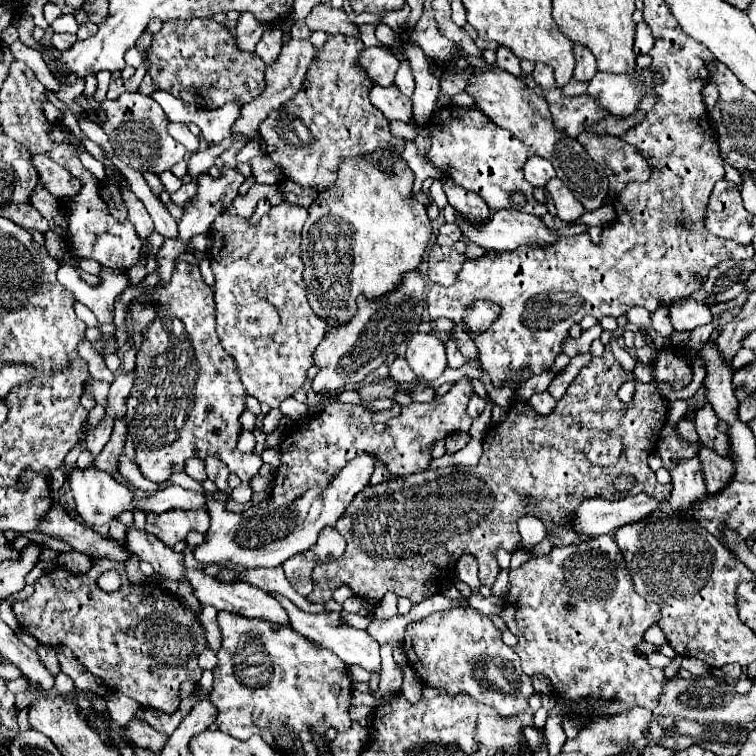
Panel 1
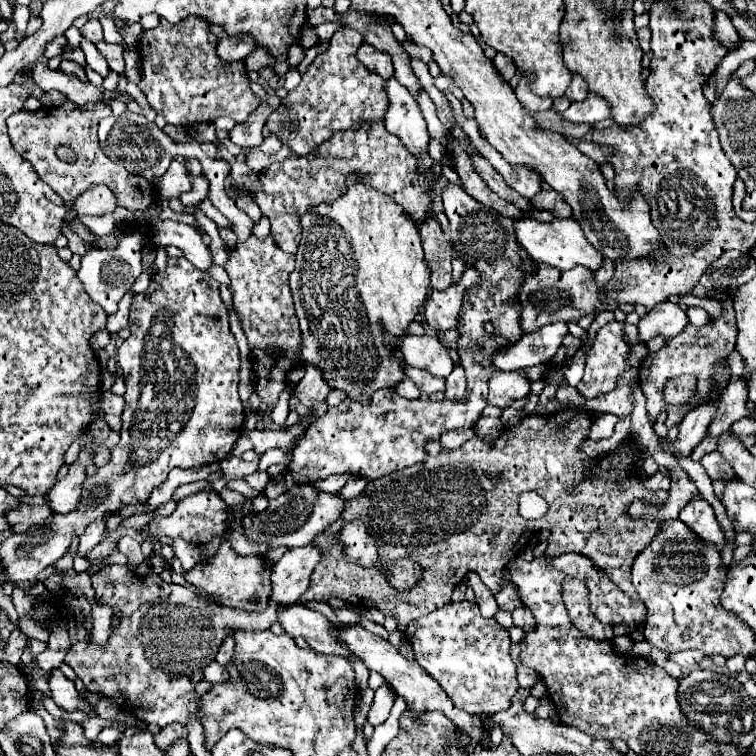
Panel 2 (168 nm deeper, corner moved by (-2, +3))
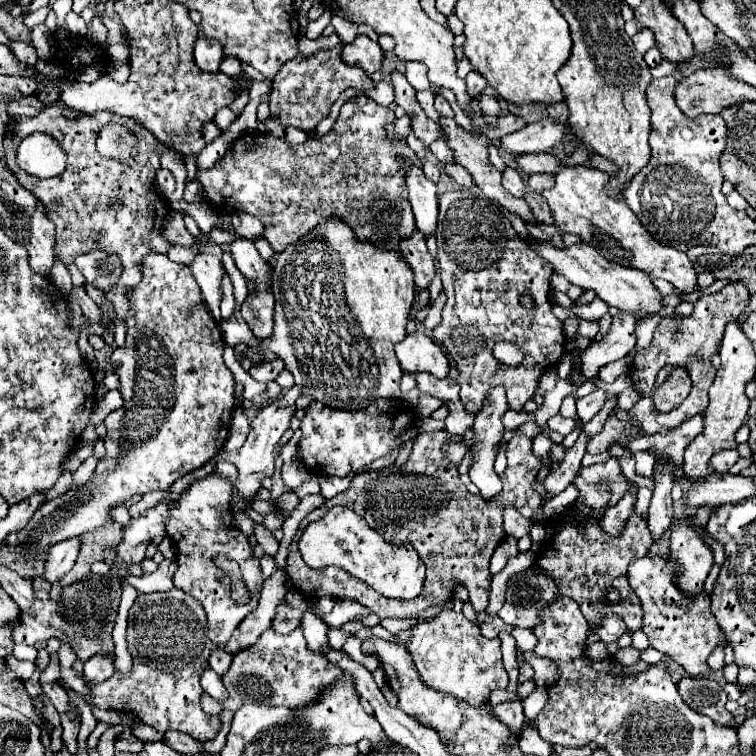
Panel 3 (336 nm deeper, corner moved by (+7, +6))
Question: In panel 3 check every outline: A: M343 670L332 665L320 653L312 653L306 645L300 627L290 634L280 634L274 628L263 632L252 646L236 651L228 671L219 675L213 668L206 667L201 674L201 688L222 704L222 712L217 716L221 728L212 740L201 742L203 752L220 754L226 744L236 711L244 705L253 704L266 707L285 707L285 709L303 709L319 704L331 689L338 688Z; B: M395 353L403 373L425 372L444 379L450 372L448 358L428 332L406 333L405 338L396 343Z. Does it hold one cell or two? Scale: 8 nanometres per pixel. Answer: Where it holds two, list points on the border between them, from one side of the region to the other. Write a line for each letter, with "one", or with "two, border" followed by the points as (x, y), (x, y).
A: two, border (221, 675), (221, 681), (227, 693), (221, 702)
B: one

